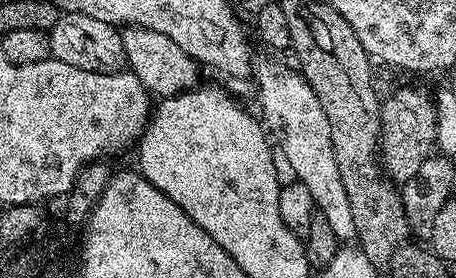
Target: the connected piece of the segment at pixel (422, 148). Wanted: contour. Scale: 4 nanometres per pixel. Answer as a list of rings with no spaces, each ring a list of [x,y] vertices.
[[[398,88],[381,101],[382,139],[380,163],[389,179],[401,186],[420,170],[420,166],[435,151],[438,142],[438,105],[435,97],[422,88]]]

